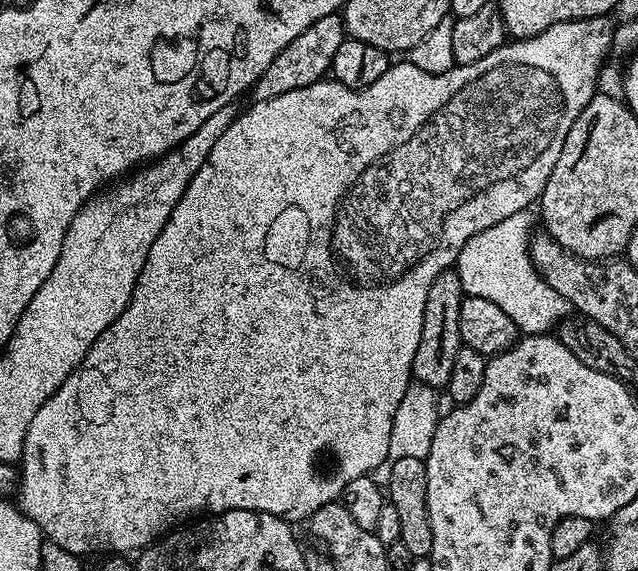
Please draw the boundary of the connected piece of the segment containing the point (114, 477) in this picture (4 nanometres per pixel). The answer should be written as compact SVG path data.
M610 16L586 17L580 21L566 21L565 23L555 23L544 33L539 33L535 37L525 37L512 40L501 47L497 47L492 54L485 58L469 63L468 65L456 64L454 68L441 74L430 74L421 71L420 68L411 66L407 62L400 65L391 65L377 79L377 83L369 83L369 87L364 89L350 89L345 87L340 81L334 79L324 79L313 83L309 87L301 87L297 91L285 91L285 95L277 95L273 99L255 101L247 110L240 112L232 121L231 126L213 143L213 151L201 163L197 175L185 187L185 195L173 207L173 218L167 225L163 236L156 241L155 247L151 250L151 258L147 261L147 268L144 269L143 278L139 281L138 292L134 292L125 311L110 325L97 335L97 343L89 347L85 359L75 368L57 387L57 391L33 415L33 423L29 423L29 431L25 435L23 444L23 455L21 458L21 468L19 469L19 488L17 490L17 508L21 510L43 533L44 538L52 541L59 548L76 555L83 553L103 553L99 555L127 555L134 554L147 548L159 537L164 536L175 526L182 524L185 520L198 515L214 515L224 513L225 510L257 510L259 513L275 514L291 523L296 523L303 519L308 520L312 514L321 506L325 506L331 501L338 500L343 494L344 489L351 480L359 476L374 474L375 468L387 461L389 455L389 435L393 431L393 415L397 415L397 407L401 404L401 398L405 396L405 391L413 383L411 368L413 367L413 355L417 355L417 343L421 343L421 323L425 319L425 299L429 299L429 287L433 287L433 279L437 279L439 273L448 272L456 264L459 252L473 235L485 231L486 228L493 227L503 219L514 215L523 210L530 210L538 202L543 194L545 183L553 171L553 163L561 159L561 147L565 147L565 135L569 135L569 127L585 111L585 103L594 97L597 92L601 70L599 64L607 57L607 52L612 52L615 43L616 22L611 22Z

